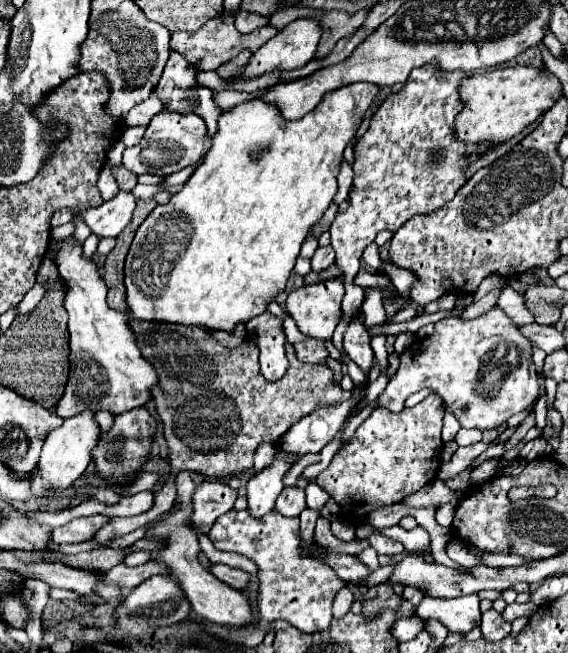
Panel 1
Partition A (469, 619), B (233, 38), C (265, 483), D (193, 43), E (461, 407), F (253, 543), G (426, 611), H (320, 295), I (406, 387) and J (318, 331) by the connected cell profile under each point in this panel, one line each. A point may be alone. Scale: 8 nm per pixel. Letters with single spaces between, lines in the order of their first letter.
A G
B D
C
E I
F
H J

